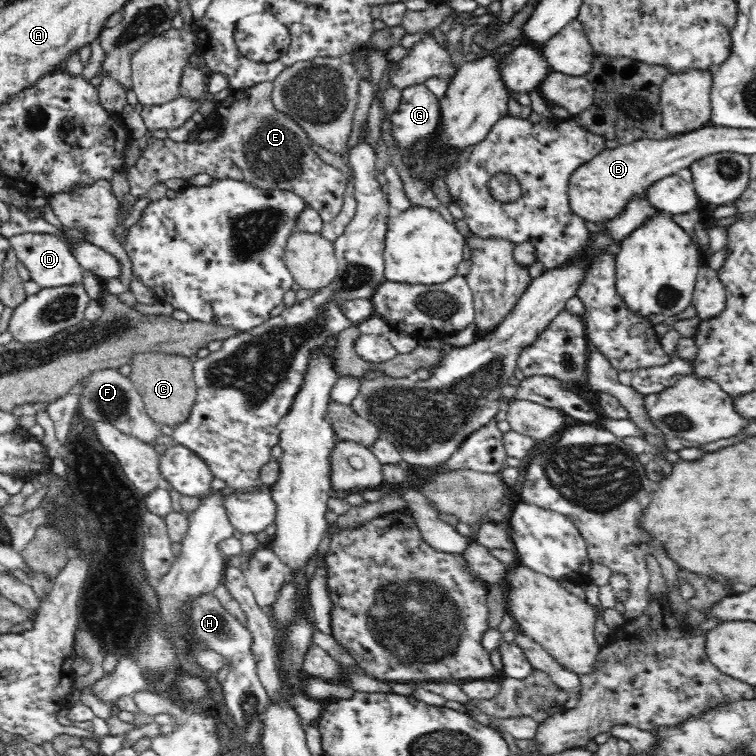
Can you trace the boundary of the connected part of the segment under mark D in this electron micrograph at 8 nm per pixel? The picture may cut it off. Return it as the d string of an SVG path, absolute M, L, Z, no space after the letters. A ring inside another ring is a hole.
M28 231L10 237L9 240L11 252L15 254L21 265L29 270L31 280L40 285L40 288L52 289L60 285L78 284L78 282L83 284L84 269L75 260L72 250L60 237L48 233Z

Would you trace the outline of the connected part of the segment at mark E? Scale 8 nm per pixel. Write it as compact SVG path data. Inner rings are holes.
M261 82L247 89L232 90L226 98L222 98L220 102L216 103L217 110L214 110L212 118L204 119L216 131L216 138L210 138L204 142L191 142L191 140L174 142L170 138L154 138L149 134L144 152L141 151L136 164L126 170L130 194L138 200L146 196L147 190L154 183L162 183L171 178L188 180L199 173L206 173L212 178L232 178L252 183L261 189L278 189L302 195L308 201L308 206L318 211L324 222L329 223L334 220L338 212L342 210L342 198L344 198L344 189L348 178L344 172L326 164L314 152L313 141L300 124L296 123L286 112L276 109L271 97L273 88L272 82Z

